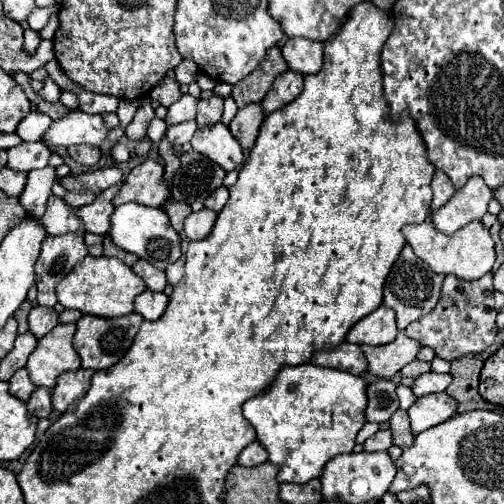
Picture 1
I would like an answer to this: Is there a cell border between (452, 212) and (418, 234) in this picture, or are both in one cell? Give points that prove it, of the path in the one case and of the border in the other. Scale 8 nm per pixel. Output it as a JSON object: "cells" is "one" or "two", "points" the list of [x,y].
{"cells":"two","points":[[429,218],[432,220],[434,227],[446,235],[453,235],[458,229],[472,221],[482,220]]}

